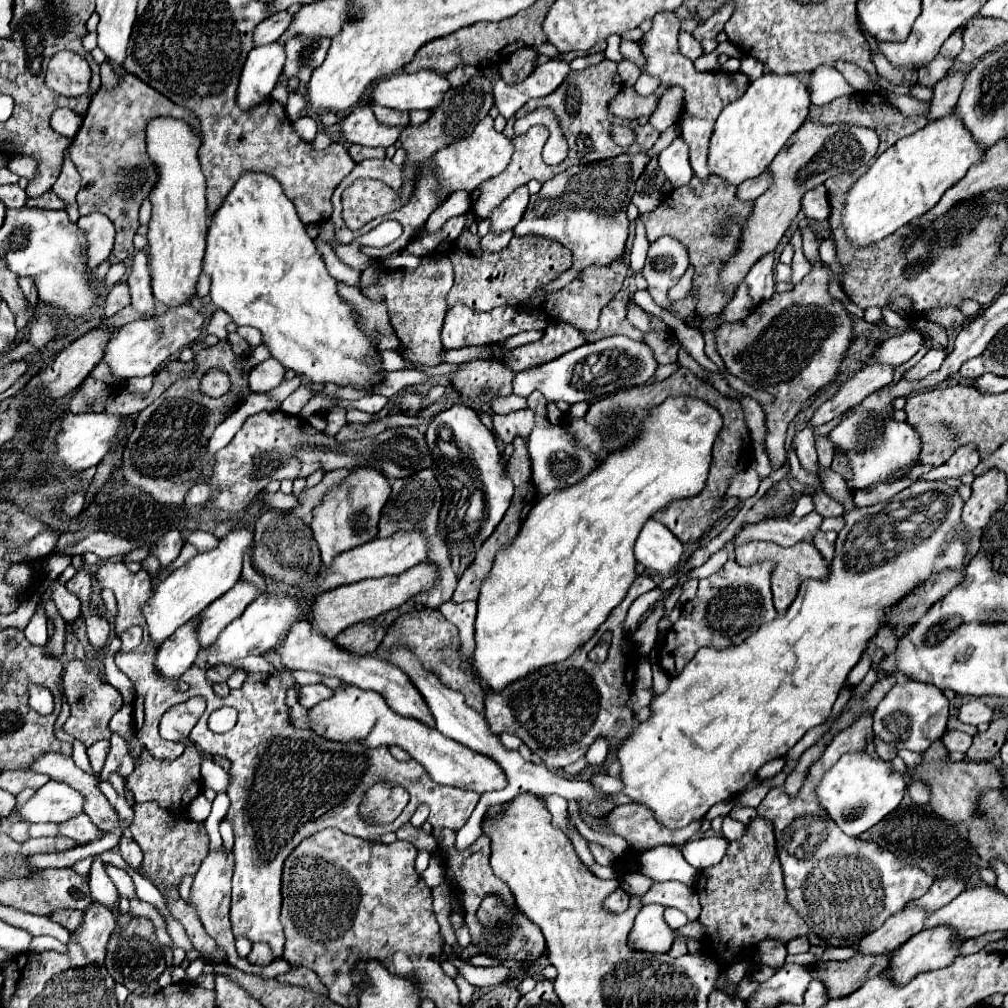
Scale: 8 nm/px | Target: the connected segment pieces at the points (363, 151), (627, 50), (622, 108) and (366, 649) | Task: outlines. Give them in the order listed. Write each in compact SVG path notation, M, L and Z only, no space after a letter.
M351 145L349 147L349 155L353 157L355 163L363 161L363 159L383 159L385 157L385 149L383 147L363 147L363 145Z
M622 39L619 50L623 55L623 59L629 59L629 61L633 61L633 63L635 63L639 69L643 69L643 67L645 67L645 59L643 59L643 53L641 53L641 47L639 47L639 43Z
M623 87L621 93L611 101L611 113L623 119L637 119L641 115L653 115L653 111L659 105L659 99L655 93L653 95L639 95L633 87Z
M373 621L357 623L357 625L345 629L343 633L339 633L335 637L335 643L337 643L337 647L351 651L353 655L367 655L367 653L373 653L381 645L385 631L387 631L387 627L375 625Z

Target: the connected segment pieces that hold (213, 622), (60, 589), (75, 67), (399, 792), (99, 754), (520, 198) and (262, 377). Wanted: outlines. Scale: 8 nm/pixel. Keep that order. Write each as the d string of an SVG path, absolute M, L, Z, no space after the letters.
M239 579L239 583L235 583L235 587L227 591L227 595L223 595L223 599L215 599L215 603L211 603L211 607L207 607L203 615L199 615L199 623L197 623L199 643L203 647L213 643L217 635L233 619L237 619L257 595L259 595L259 589L253 583Z
M53 581L51 585L49 585L49 589L53 591L53 601L55 601L55 605L57 609L59 609L59 613L67 623L73 623L77 617L79 617L79 607L81 607L81 603L79 603L79 597L77 595L73 595L71 591L67 591L67 587L65 585L59 585L57 581Z
M61 51L47 65L45 83L67 97L75 97L87 91L91 77L87 61L77 53Z
M375 783L361 803L361 813L365 819L371 819L375 823L391 823L397 815L401 815L407 803L409 793L403 787Z
M97 741L95 745L91 745L91 747L87 749L87 755L89 755L91 767L95 769L95 773L99 773L99 771L103 769L103 763L105 763L107 751L109 751L109 741Z
M527 185L517 187L517 189L493 211L493 215L489 217L489 221L491 221L491 231L501 233L501 231L513 229L513 227L521 221L525 209L527 209L527 203L529 203Z
M267 359L267 361L259 363L249 373L249 387L251 387L251 391L267 393L267 391L275 389L285 379L285 371L287 369L275 359Z

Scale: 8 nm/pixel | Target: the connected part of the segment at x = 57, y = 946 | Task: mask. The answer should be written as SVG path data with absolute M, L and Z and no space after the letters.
M36 936L33 937L29 951L31 952L43 952L45 950L55 950L60 953L65 952L65 945L58 942L57 939L49 936Z

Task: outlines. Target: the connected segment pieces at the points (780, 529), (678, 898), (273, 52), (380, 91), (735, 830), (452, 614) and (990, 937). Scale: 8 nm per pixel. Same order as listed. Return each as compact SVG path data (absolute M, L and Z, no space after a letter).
M815 511L809 513L803 519L761 519L757 523L747 523L743 525L741 533L733 537L731 543L727 543L725 549L737 547L739 539L741 541L773 541L783 547L791 547L799 541L813 541L813 533L819 529L823 517L817 515Z
M679 881L653 883L651 889L641 897L641 905L659 903L663 907L675 907L675 909L683 911L690 921L694 921L701 912L699 896L694 893L692 888L679 883Z
M269 43L249 51L237 87L237 103L241 109L251 109L269 99L285 63L285 47Z
M417 71L413 75L395 73L373 87L371 103L397 111L431 111L441 103L447 89L449 81L437 71Z
M729 815L723 817L723 837L725 837L725 839L735 841L735 839L739 839L739 837L743 835L743 831L745 831L745 825L743 825L743 823L731 819Z
M447 601L443 607L439 607L445 619L449 619L453 625L457 625L459 635L461 635L461 651L465 661L471 661L475 641L473 641L473 629L475 629L475 613L477 613L477 603L475 601L465 601L465 603L453 603Z
M995 931L995 933L987 933L987 935L981 935L979 939L967 939L961 943L959 947L959 955L971 955L971 953L977 953L981 951L987 943L991 941L997 941L997 939L1003 939L1005 937L1005 931Z

